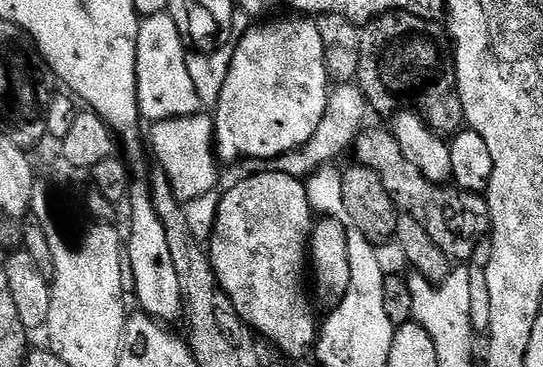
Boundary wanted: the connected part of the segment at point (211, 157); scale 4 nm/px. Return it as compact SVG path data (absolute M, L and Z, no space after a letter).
M201 112L191 114L185 118L167 118L161 122L155 123L152 129L152 150L156 153L159 169L164 170L169 182L172 185L173 192L182 203L188 203L204 193L210 193L217 189L216 185L216 162L218 163L218 154L214 149L214 122L207 113Z

